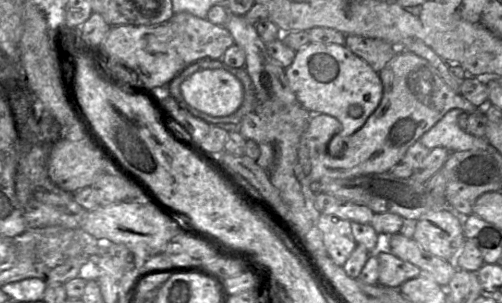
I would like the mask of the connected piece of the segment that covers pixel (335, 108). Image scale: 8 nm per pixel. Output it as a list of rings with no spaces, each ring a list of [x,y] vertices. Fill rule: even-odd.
[[[309,43],[296,52],[293,63],[285,69],[286,78],[296,98],[311,114],[327,114],[342,124],[339,135],[348,138],[359,130],[379,106],[383,85],[379,73],[345,45]],[[351,105],[360,105],[363,113],[358,118],[349,115]]]

